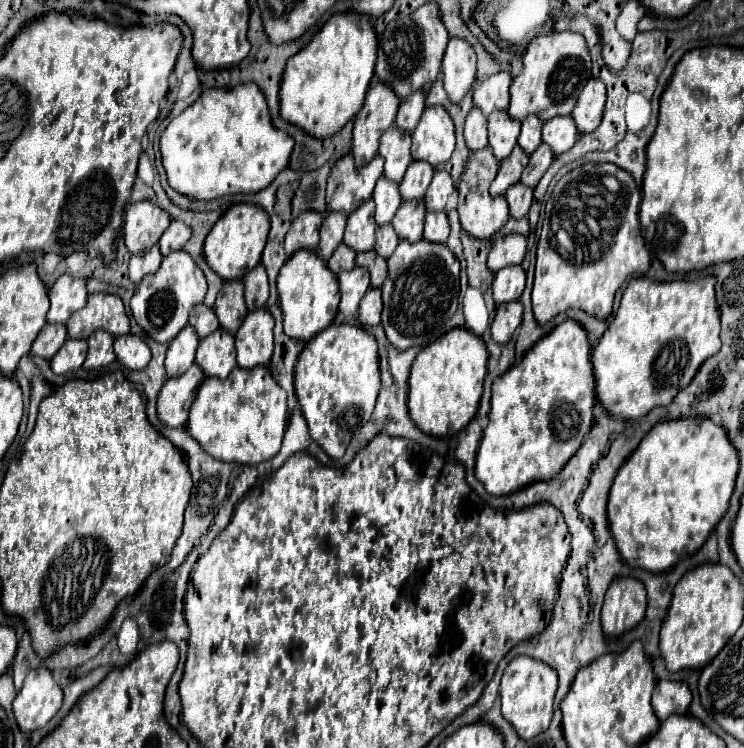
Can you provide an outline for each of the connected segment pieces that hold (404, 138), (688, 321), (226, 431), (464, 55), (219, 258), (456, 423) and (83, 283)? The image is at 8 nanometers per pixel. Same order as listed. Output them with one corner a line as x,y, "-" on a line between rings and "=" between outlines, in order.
391,126
381,136
379,154
385,158
385,176
393,182
401,182
407,166
413,162
411,156
411,134
=
705,276
693,282
655,282
649,278
633,278
623,290
621,306
609,324
607,332
593,348
595,392
605,410
617,418
643,418
655,406
665,406
685,388
703,360
721,348
719,340
719,308
715,302
715,276
=
233,368
227,380
205,378
189,410
189,434
217,460
259,464
273,458
283,442
287,428
287,396
275,382
269,368
=
449,38
445,56
443,56
443,82
445,92
451,102
459,102
471,88
475,80
475,52
467,40
=
235,204
221,216
221,220
217,220
215,228
209,232
205,240
203,252
207,264
223,280
241,280
261,262
261,252
267,244
267,236
269,236
269,214
255,204
=
453,328
427,348
423,348
413,366
409,378
407,406
411,420
431,436
453,436
461,432
479,408
483,394
483,378
487,374
487,346
481,336
467,328
=
63,274
49,288
49,298
51,298
51,308
47,314
47,322
65,324
73,312
85,308
87,280

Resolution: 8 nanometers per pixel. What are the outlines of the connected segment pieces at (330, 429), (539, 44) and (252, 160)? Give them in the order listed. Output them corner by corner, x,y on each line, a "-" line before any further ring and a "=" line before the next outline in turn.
331,324
307,342
295,364
295,394
311,438
331,456
341,458
353,434
369,422
381,388
377,340
353,324
=
551,32
547,36
537,36
531,40
523,54
523,70
513,78
509,116
525,120
525,116
535,114
541,120
553,116
567,116
577,104
581,88
591,78
591,56
587,42
575,32
=
251,82
235,88
207,88
161,134
169,186
199,200
265,190
289,166
291,152
293,138
273,126
265,94

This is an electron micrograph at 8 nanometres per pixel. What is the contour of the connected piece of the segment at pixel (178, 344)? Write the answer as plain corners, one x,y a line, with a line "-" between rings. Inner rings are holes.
189,324
169,342
169,350
165,358
165,368
169,378
181,376
193,364
197,344
199,344
197,332

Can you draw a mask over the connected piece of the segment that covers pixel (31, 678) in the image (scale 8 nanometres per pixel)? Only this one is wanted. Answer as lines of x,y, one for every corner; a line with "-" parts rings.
41,666
27,674
23,688
13,702
13,712
19,728
23,732
33,732
37,728
43,728
57,714
61,704
61,686
55,682
53,672

